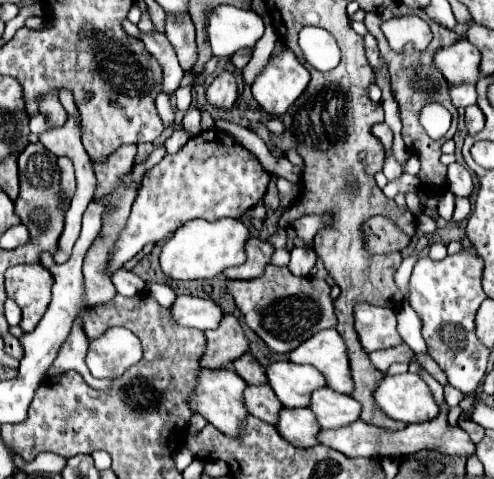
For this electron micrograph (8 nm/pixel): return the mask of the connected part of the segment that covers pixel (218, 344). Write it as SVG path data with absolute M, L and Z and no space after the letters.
M224 316L220 326L204 332L206 352L200 358L202 368L224 368L248 352L248 340L234 316Z

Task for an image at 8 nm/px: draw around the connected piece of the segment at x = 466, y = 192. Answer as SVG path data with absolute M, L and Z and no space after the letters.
M454 162L448 166L448 190L460 198L470 198L474 192L472 174L462 164Z

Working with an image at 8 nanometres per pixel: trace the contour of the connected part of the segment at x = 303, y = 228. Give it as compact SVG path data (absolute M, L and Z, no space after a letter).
M306 215L304 218L294 220L292 228L296 230L298 238L302 238L304 242L311 242L318 233L318 230L331 221L332 219L329 216Z

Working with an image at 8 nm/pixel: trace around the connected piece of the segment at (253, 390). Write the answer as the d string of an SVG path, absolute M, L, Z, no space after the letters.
M268 384L246 386L244 406L248 408L248 414L252 414L268 424L276 424L276 412L280 412L280 408L282 408L280 400L276 400L276 396Z

